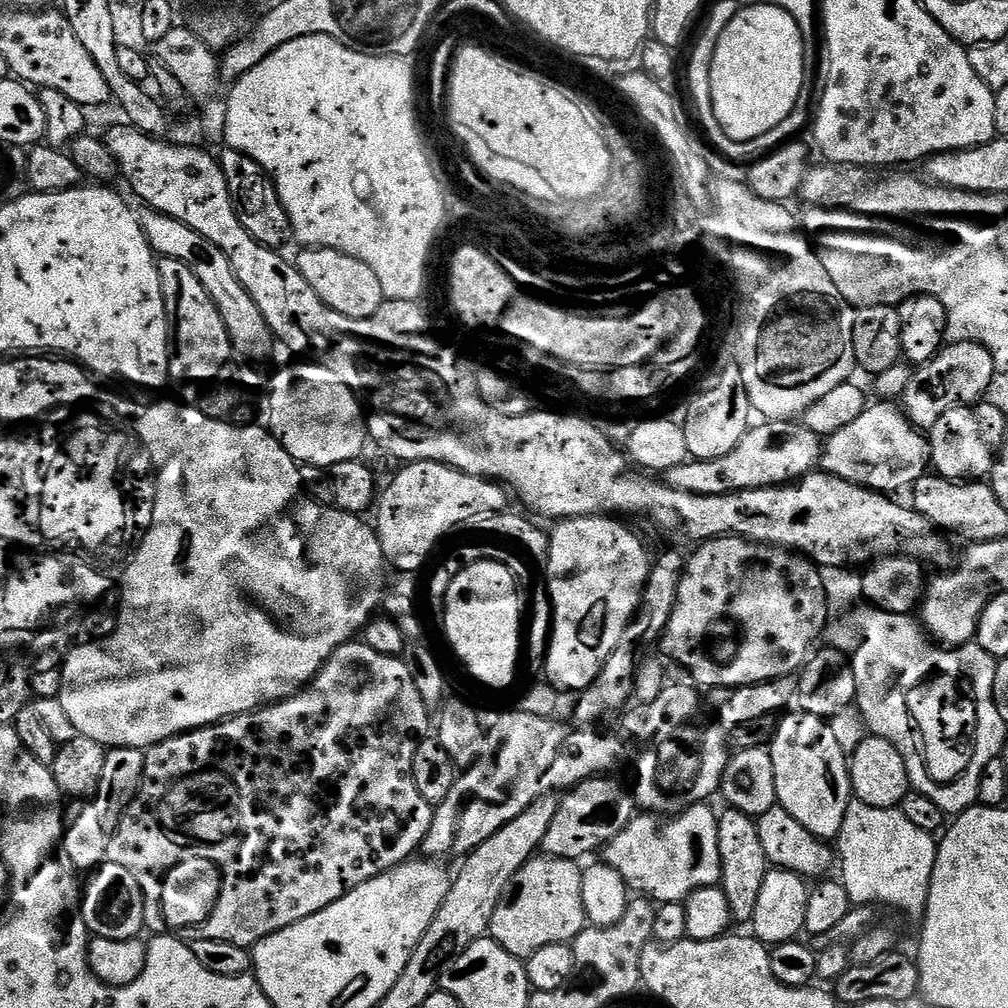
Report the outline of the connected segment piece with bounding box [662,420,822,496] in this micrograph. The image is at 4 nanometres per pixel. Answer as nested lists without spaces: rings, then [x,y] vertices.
[[[768,420],[749,427],[742,442],[730,454],[709,460],[687,459],[683,464],[670,466],[662,473],[663,483],[674,490],[686,490],[699,496],[725,496],[751,488],[774,488],[777,484],[790,484],[813,471],[820,463],[822,438],[814,434],[803,422]]]

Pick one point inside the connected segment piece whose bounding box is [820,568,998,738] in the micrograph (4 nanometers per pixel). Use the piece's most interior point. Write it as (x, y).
(889, 656)

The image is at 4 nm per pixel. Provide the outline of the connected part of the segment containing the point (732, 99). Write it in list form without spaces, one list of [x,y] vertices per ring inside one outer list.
[[[752,4],[749,8],[741,7],[735,18],[722,30],[722,38],[718,38],[718,46],[714,50],[714,58],[710,66],[710,98],[714,104],[714,114],[722,126],[724,133],[734,142],[745,144],[754,138],[762,138],[770,130],[774,130],[791,112],[797,111],[800,100],[800,91],[804,88],[804,59],[806,53],[804,50],[804,36],[800,33],[800,27],[796,21],[795,15],[784,8],[779,8],[776,4]]]

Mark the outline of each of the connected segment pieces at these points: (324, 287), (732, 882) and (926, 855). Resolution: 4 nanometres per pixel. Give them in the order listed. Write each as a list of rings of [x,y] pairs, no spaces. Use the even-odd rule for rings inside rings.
[[[304,248],[294,256],[294,263],[302,278],[310,282],[310,290],[314,290],[330,310],[338,310],[338,314],[346,314],[346,318],[370,318],[386,303],[378,274],[356,256],[333,248]]]
[[[728,808],[721,811],[718,816],[718,850],[722,858],[722,878],[719,887],[726,894],[726,902],[730,902],[733,921],[751,921],[754,914],[754,906],[758,906],[758,890],[762,890],[762,882],[770,871],[770,865],[766,858],[766,850],[762,850],[762,838],[758,838],[756,820],[751,816],[742,814],[737,808]]]
[[[853,799],[852,805],[846,810],[846,818],[840,827],[838,837],[838,868],[844,871],[842,882],[846,886],[846,894],[850,894],[853,905],[877,906],[885,904],[888,908],[901,908],[904,912],[916,918],[923,917],[924,909],[928,906],[930,882],[934,874],[936,849],[938,840],[933,833],[918,830],[910,818],[901,812],[899,807],[875,808],[866,806],[862,801]]]

